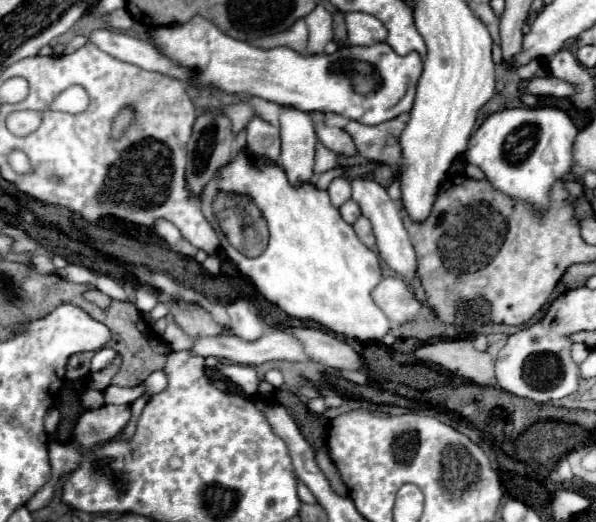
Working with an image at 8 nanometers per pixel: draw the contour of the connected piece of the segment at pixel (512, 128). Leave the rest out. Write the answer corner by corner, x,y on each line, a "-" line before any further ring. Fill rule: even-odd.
505,108
485,118
479,130
469,140
465,158
469,164
479,166
485,178
503,194
531,202
537,208
549,204
551,186
561,180
573,166
573,140
577,126
565,110
543,108
-
525,126
535,126
535,132
521,132

